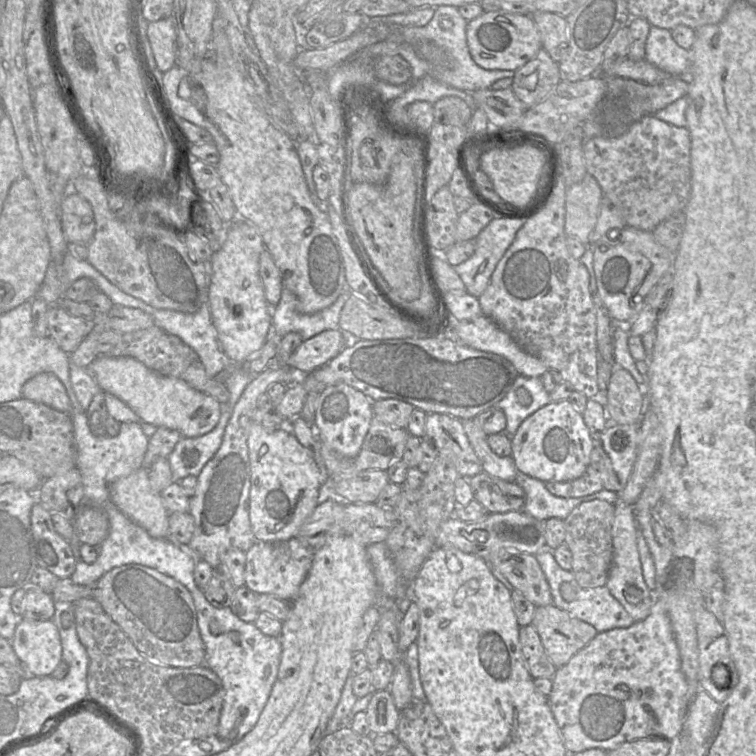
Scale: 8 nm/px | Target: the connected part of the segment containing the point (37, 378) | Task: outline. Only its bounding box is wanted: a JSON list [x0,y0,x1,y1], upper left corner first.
[22,372,71,413]

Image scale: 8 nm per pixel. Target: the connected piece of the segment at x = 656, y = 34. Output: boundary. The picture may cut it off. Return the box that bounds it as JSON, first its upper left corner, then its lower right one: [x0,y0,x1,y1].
[645,25,690,82]

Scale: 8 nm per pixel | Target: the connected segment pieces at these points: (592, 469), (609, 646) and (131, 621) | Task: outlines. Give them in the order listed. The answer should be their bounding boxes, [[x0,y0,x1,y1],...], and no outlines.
[[545,443,605,498],[548,599,695,754],[51,564,205,668]]

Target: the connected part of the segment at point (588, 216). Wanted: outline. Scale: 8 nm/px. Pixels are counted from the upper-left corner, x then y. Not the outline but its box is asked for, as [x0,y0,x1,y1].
[564,173,603,245]

